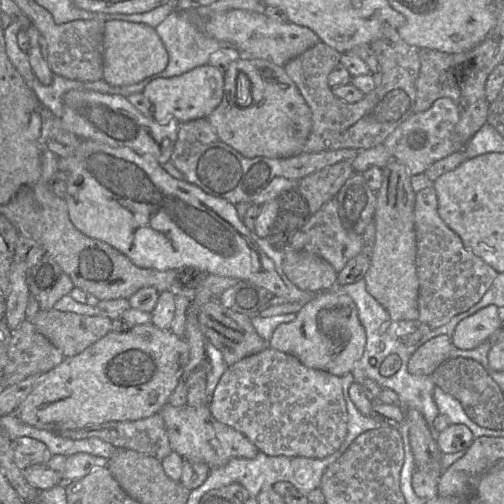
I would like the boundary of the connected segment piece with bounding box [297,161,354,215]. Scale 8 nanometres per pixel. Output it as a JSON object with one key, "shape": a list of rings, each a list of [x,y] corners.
{"shape":[[[341,161],[298,180],[297,189],[305,199],[310,214],[315,214],[327,201],[336,197],[353,173],[351,162]]]}

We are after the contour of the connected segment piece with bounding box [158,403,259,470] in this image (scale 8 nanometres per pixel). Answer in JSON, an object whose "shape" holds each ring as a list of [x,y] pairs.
{"shape":[[[166,403],[158,412],[161,415],[173,452],[183,459],[206,463],[211,470],[224,466],[233,458],[252,459],[259,450],[244,435],[218,422],[210,413],[209,405],[174,407]]]}

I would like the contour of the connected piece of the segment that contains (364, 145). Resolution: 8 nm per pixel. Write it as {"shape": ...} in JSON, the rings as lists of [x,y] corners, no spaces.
{"shape":[[[319,42],[284,65],[285,72],[295,83],[312,114],[312,129],[301,153],[317,153],[339,149],[366,150],[384,140],[414,112],[416,80],[420,71],[418,49],[412,48],[399,63],[386,73],[380,73],[373,91],[355,103],[336,97],[328,84],[328,76],[340,63],[336,49]]]}

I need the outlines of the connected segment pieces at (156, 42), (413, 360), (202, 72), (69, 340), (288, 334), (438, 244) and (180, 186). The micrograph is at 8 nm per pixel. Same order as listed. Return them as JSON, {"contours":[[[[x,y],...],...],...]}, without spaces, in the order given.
{"contours":[[[[123,20],[105,22],[103,79],[113,86],[136,84],[162,72],[168,64],[168,53],[155,28]]],[[[440,335],[426,341],[409,359],[409,373],[415,376],[431,375],[444,360],[450,357],[452,348],[455,347],[447,335]]],[[[207,64],[171,78],[157,78],[149,82],[142,91],[148,106],[148,117],[156,122],[174,120],[184,123],[207,118],[221,103],[224,94],[223,73]]],[[[53,308],[40,310],[32,318],[32,323],[66,358],[81,353],[107,335],[111,331],[112,320]]],[[[334,289],[318,292],[296,314],[294,321],[280,324],[268,347],[292,355],[307,368],[322,370],[337,377],[351,373],[364,352],[366,335],[357,308],[350,296]]],[[[428,186],[415,194],[414,230],[416,236],[416,274],[418,278],[418,320],[431,329],[439,328],[453,317],[477,304],[498,273],[467,250],[460,237],[438,215],[434,188]]],[[[82,139],[73,154],[67,157],[59,157],[57,169],[57,171],[62,171],[67,175],[67,188],[64,199],[68,207],[69,217],[74,226],[84,235],[111,245],[128,257],[137,267],[159,271],[196,269],[208,275],[218,275],[251,282],[268,290],[275,297],[284,297],[288,294],[288,289],[278,275],[274,262],[256,244],[255,236],[238,217],[235,205],[226,199],[207,194],[196,185],[190,184],[187,181],[173,178],[154,159],[139,155],[127,147],[112,147],[93,140]]]]}

